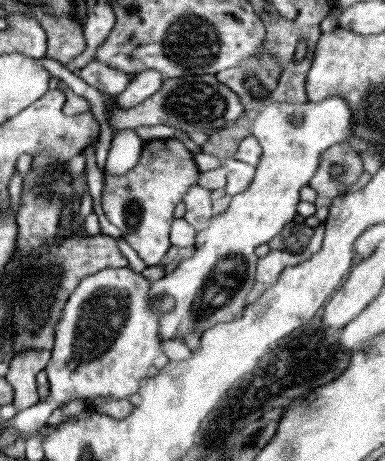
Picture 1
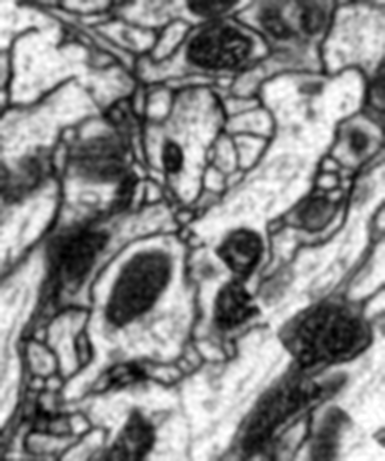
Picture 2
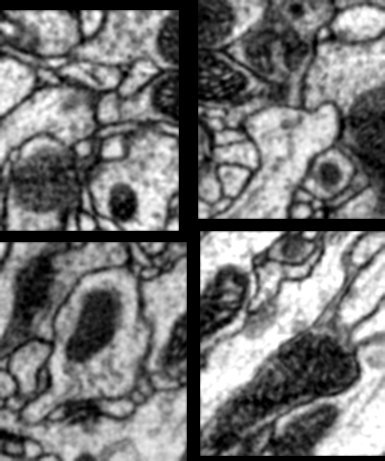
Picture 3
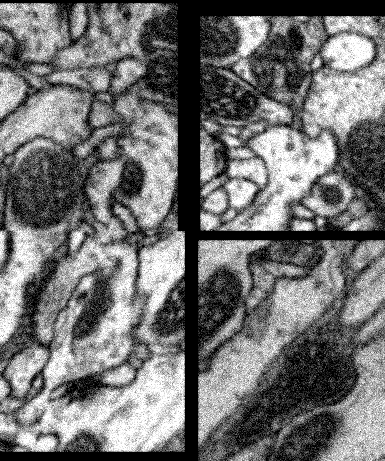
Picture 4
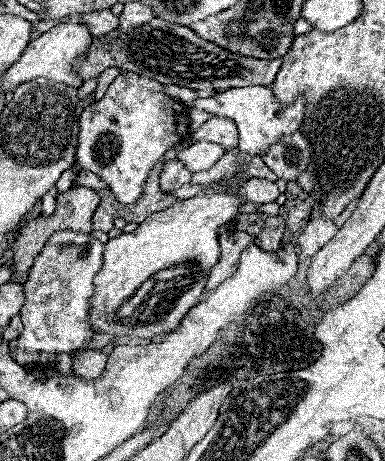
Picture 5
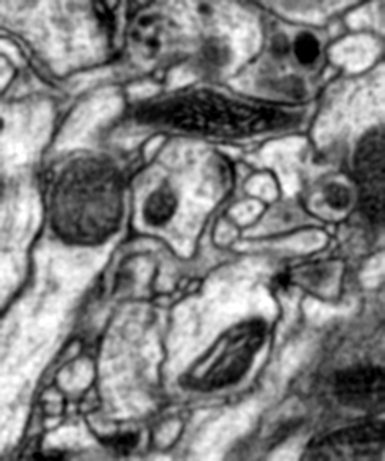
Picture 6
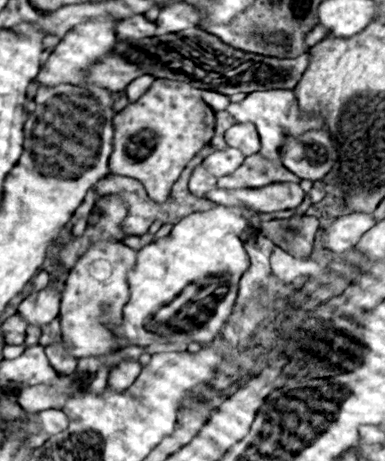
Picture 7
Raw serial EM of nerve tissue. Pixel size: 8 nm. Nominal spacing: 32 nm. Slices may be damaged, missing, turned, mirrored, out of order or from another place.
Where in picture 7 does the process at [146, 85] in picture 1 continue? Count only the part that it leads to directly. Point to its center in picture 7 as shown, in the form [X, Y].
[176, 17]

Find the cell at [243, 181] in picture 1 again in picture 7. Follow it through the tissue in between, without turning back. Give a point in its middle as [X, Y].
[221, 164]

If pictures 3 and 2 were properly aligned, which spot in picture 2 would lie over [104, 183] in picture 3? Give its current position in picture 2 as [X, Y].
[153, 137]

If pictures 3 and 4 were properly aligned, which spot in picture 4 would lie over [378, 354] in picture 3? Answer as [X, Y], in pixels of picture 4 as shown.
[374, 360]

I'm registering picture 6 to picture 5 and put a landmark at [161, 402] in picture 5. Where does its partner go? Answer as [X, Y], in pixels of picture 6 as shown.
[237, 458]

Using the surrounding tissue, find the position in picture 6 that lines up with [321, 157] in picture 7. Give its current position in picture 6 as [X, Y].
[342, 199]

